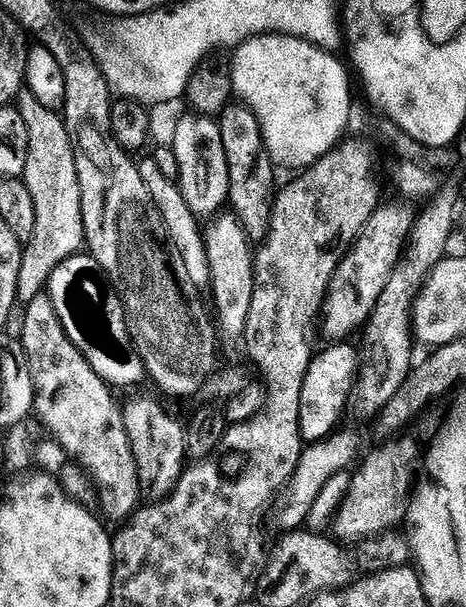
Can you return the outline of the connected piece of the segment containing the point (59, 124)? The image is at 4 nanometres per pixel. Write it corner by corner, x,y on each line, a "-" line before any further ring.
28,90
19,94
17,109
29,131
29,156
26,157
23,181
33,196
37,215
37,232
23,251
18,282
20,289
36,294
44,291
52,271
66,259
80,253
86,243
81,190
74,139
62,115
45,108

